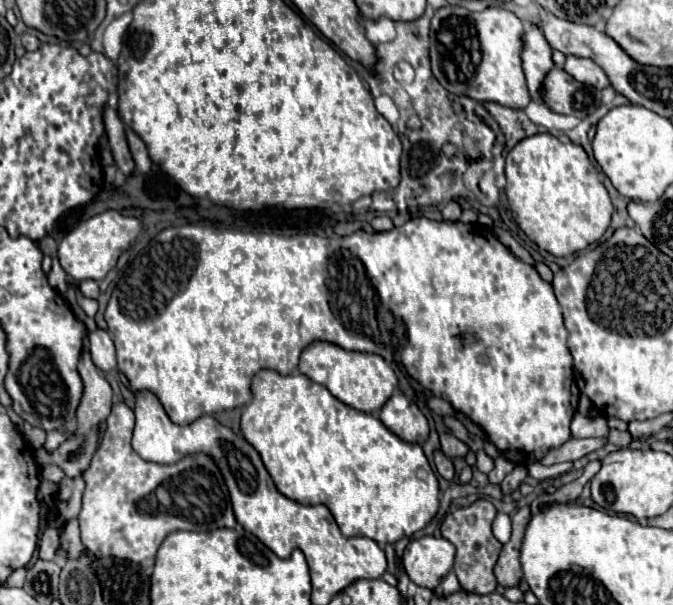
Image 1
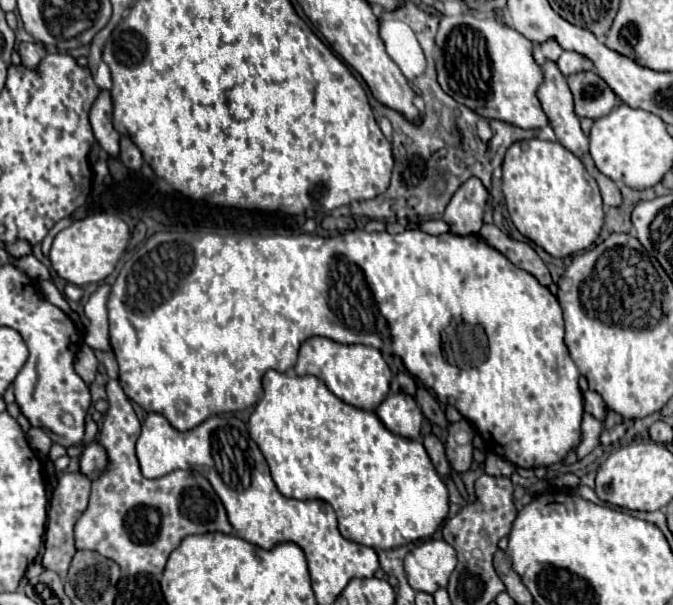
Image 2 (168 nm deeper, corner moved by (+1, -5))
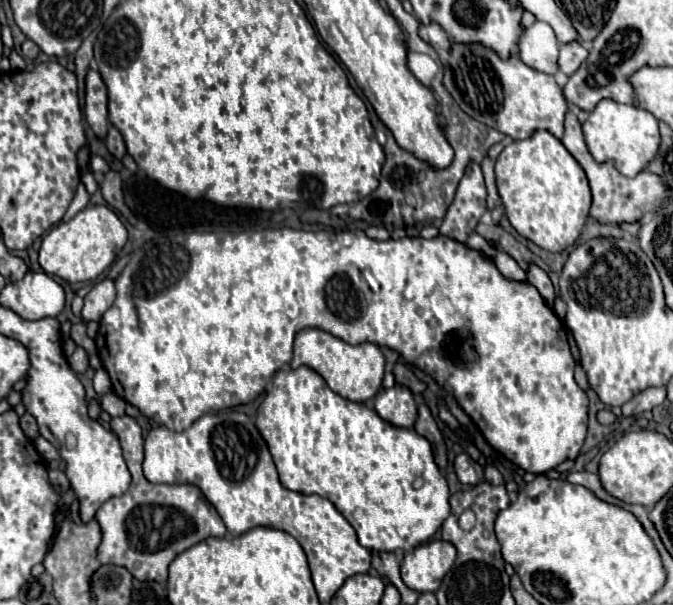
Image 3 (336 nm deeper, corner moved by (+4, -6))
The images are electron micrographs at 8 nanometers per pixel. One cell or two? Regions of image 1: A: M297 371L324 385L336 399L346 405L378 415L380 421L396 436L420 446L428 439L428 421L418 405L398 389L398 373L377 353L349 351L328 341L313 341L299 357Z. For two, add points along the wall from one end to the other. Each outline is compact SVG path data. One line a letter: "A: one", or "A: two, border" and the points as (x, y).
A: two, border (397, 390), (383, 403), (377, 412), (378, 414)

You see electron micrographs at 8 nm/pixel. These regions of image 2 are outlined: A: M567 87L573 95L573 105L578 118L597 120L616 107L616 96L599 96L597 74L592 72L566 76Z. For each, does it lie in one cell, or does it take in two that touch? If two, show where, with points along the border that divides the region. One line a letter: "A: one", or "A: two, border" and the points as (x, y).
A: one

